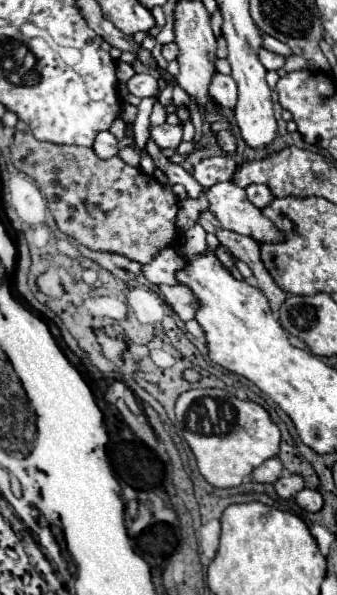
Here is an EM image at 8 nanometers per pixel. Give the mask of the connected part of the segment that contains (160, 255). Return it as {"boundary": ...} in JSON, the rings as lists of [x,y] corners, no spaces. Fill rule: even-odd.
{"boundary":[[[163,248],[159,250],[151,262],[141,264],[141,274],[151,282],[151,284],[179,284],[175,282],[175,270],[179,270],[179,266],[183,266],[185,258],[183,254],[179,254],[179,250],[175,248]]]}

